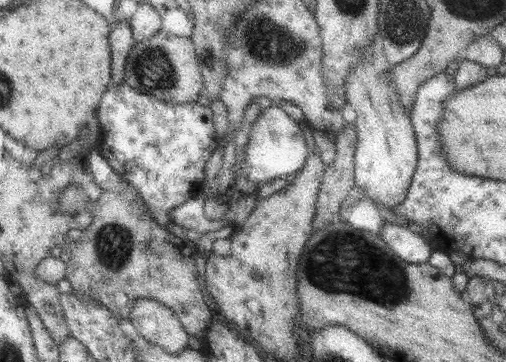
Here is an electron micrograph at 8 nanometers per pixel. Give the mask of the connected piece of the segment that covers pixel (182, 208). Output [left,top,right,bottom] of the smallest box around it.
[168,195,235,234]

